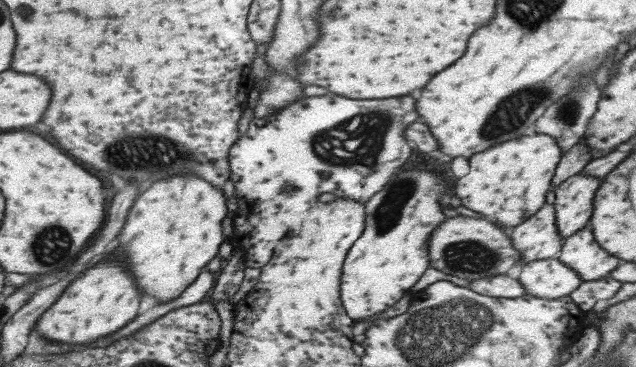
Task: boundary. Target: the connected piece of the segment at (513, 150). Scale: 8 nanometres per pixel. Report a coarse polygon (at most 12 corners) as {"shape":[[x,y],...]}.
{"shape":[[525,134],[469,158],[459,204],[515,228],[545,206],[561,154]]}

